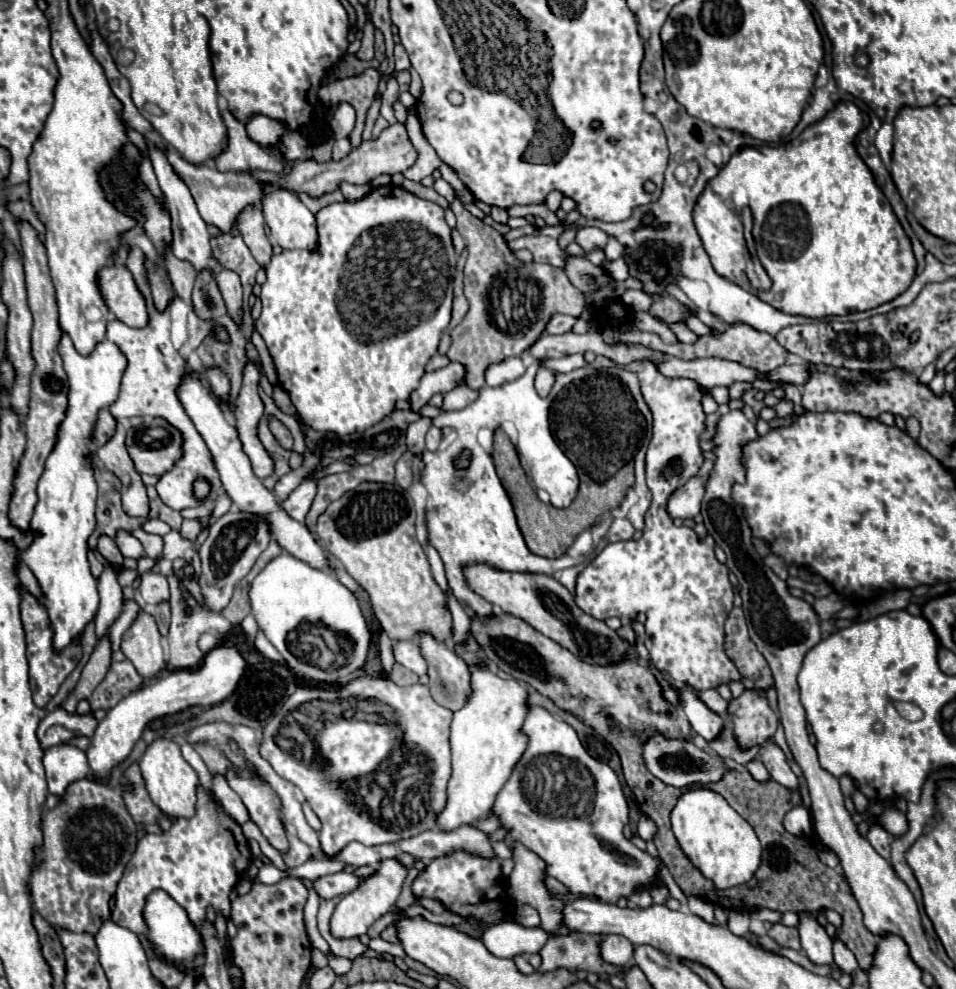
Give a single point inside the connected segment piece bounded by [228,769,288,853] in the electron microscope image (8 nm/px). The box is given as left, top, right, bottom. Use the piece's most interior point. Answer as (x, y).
(258, 797)

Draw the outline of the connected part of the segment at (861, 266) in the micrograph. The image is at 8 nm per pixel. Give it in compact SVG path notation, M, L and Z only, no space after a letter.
M838 103L834 111L806 127L794 141L776 144L776 147L762 145L736 151L718 175L706 183L694 207L694 223L716 273L746 291L756 291L744 273L744 235L740 220L742 209L750 205L758 259L772 279L772 289L764 293L762 299L772 307L790 315L822 319L874 309L904 293L916 275L916 259L910 239L888 199L874 183L872 171L854 147L854 137L869 122L869 115L864 115L854 103Z

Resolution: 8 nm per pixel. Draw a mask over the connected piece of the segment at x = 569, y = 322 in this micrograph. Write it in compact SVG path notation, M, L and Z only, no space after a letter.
M552 315L552 317L548 319L548 323L546 323L544 333L550 333L550 335L568 333L574 323L576 323L574 317L568 317L568 315Z

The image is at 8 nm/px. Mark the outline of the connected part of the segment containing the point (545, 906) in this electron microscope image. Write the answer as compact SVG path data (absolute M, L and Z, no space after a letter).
M512 843L510 845L512 849L512 859L514 859L514 871L510 873L508 881L506 881L506 887L508 887L508 893L512 897L512 901L516 905L530 905L534 907L538 913L540 913L540 921L542 921L542 929L548 931L548 933L558 933L558 935L568 935L572 933L564 923L562 923L562 909L564 909L564 901L552 897L552 893L548 891L546 887L546 863L530 849L526 849L522 843Z

